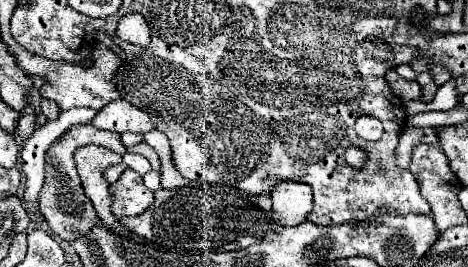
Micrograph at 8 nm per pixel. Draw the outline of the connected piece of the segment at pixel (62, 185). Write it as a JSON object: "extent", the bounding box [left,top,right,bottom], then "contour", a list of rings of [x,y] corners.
{"extent":[40,125,127,241],"contour":[[[74,125],[72,129],[68,129],[64,133],[64,137],[60,137],[60,141],[52,143],[52,147],[48,149],[48,157],[46,157],[46,181],[44,181],[44,187],[40,191],[40,209],[46,217],[48,227],[54,231],[54,235],[58,235],[64,241],[76,241],[80,235],[86,237],[92,231],[92,225],[100,223],[96,211],[92,209],[92,203],[84,195],[84,189],[80,185],[80,177],[78,177],[76,165],[74,165],[74,151],[78,147],[84,147],[84,145],[108,147],[111,151],[122,156],[127,153],[119,133],[102,131],[102,129],[92,127],[92,125],[88,125],[88,127]]]}

